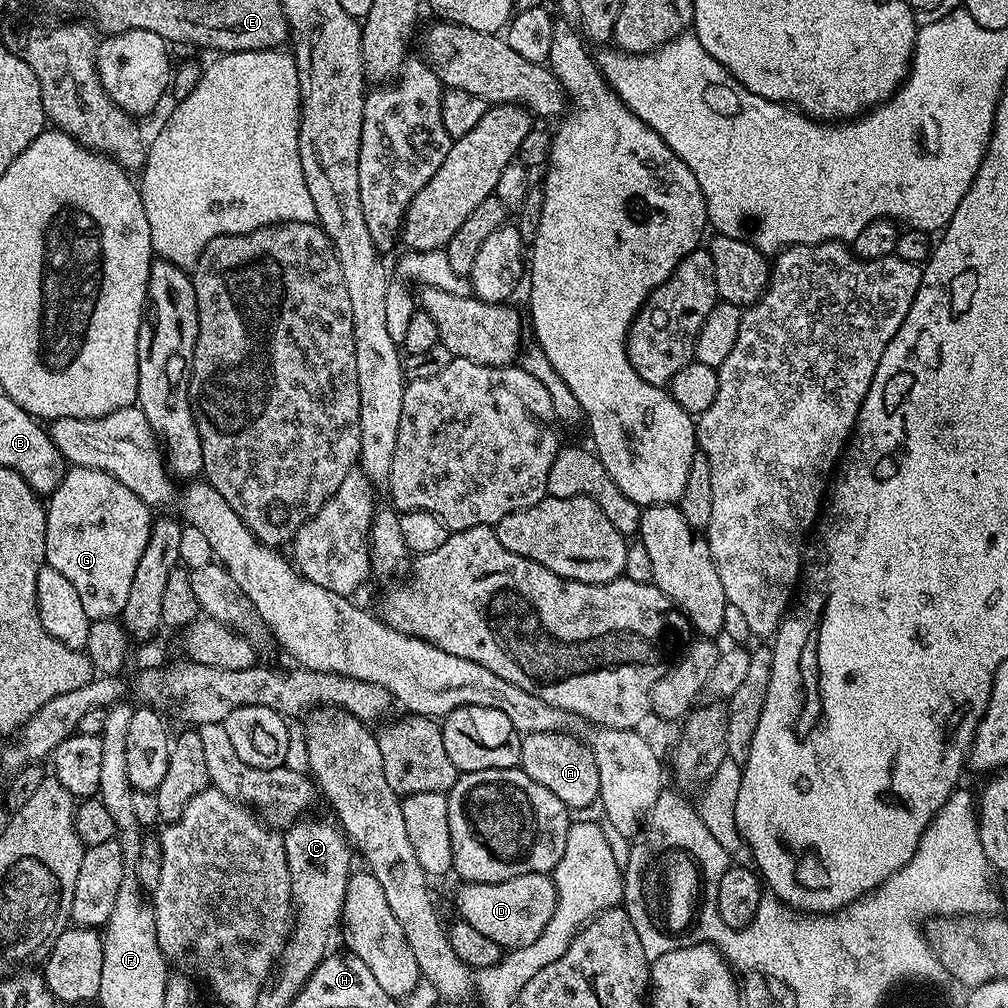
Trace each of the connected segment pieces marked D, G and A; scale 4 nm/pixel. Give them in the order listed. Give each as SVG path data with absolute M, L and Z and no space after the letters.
M522 874L518 878L510 878L506 882L497 884L470 884L459 885L456 892L456 908L460 911L459 919L469 923L474 930L484 934L486 938L493 939L503 950L529 946L545 929L547 922L554 915L556 909L556 882L548 874Z
M69 467L60 485L46 500L46 546L44 559L47 567L58 570L78 590L82 610L88 619L115 620L123 617L126 597L130 594L130 582L134 582L134 570L138 570L138 558L146 550L154 519L153 509L134 490L126 490L118 478L93 468Z
M567 731L529 732L520 742L519 767L538 786L546 786L558 802L562 802L570 810L588 808L600 799L600 779L598 778L598 762L588 749L583 739L575 740Z

